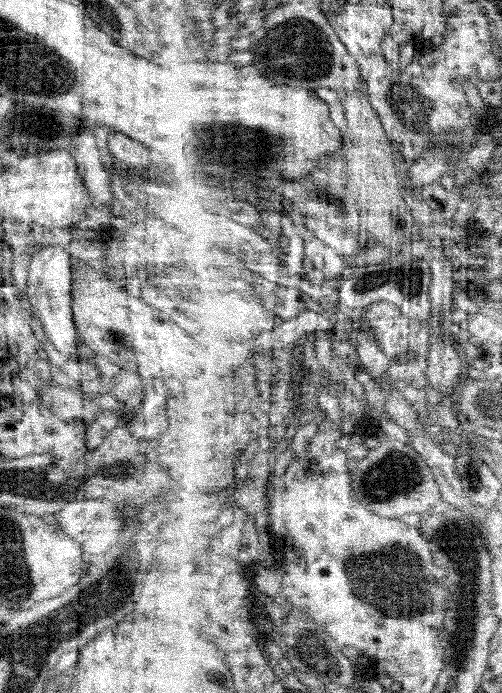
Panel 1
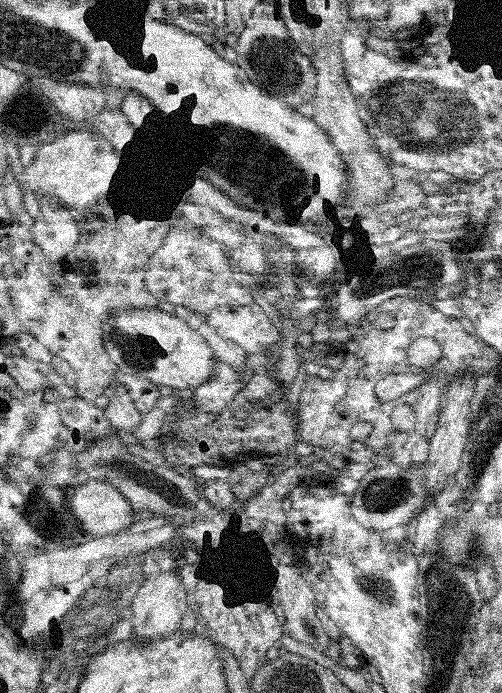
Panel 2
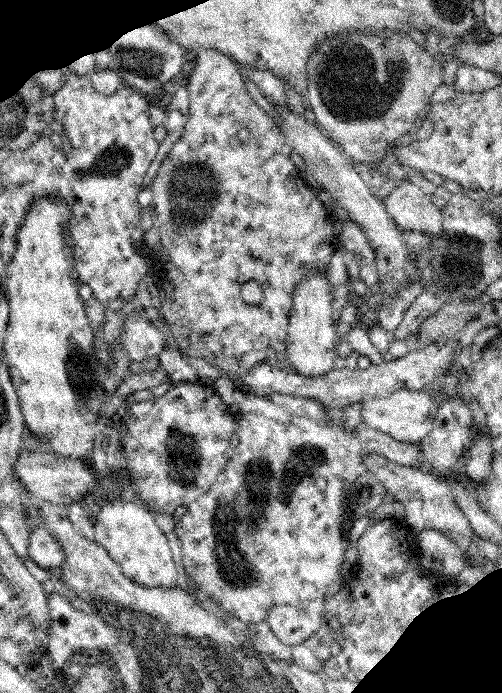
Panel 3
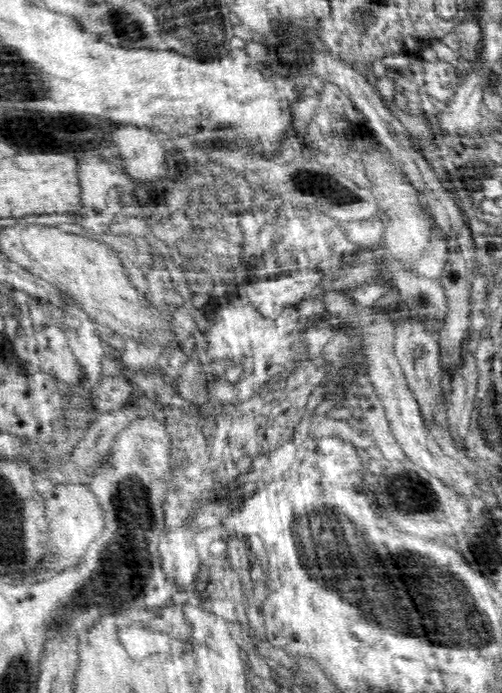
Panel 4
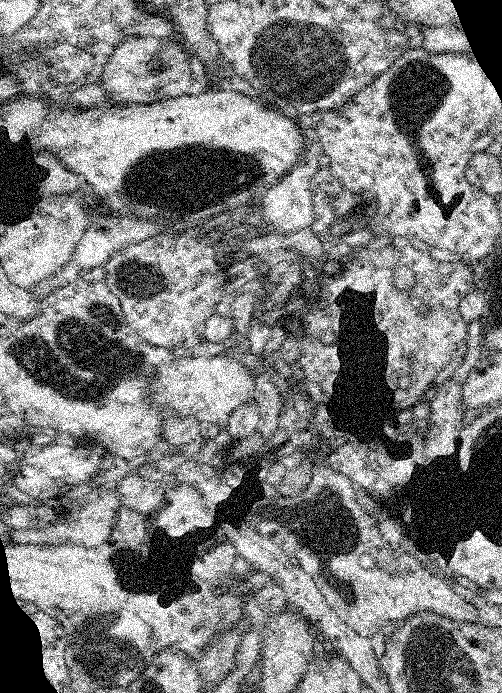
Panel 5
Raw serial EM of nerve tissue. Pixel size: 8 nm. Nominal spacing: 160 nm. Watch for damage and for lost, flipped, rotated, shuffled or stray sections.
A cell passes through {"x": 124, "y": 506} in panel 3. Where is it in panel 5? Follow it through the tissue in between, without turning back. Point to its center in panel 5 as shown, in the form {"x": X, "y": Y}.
{"x": 32, "y": 250}

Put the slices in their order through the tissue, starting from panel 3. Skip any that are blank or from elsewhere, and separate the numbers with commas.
3, 5, 2, 1, 4

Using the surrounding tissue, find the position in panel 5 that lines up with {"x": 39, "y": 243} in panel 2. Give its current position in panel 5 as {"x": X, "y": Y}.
{"x": 27, "y": 343}

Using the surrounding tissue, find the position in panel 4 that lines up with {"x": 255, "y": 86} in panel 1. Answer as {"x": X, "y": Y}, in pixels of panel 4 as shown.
{"x": 255, "y": 76}

